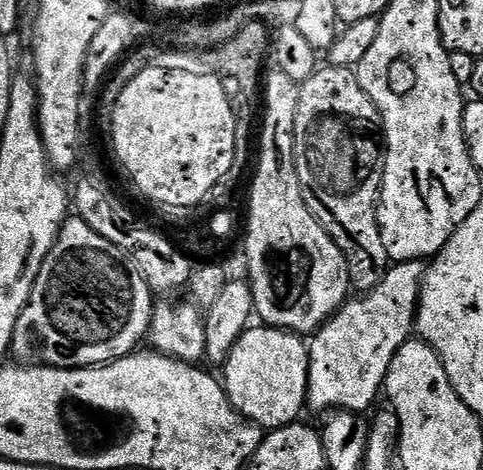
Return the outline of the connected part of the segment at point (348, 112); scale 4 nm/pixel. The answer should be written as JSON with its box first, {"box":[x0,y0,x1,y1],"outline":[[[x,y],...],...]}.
{"box":[294,67,384,257],"outline":[[[324,67],[319,68],[317,72],[314,72],[314,74],[311,75],[311,77],[303,82],[300,85],[300,88],[298,90],[298,106],[296,107],[296,123],[294,124],[294,155],[300,155],[300,171],[302,171],[301,175],[299,177],[304,177],[310,185],[314,185],[314,189],[320,193],[320,197],[326,201],[326,205],[330,207],[328,211],[332,213],[332,217],[334,217],[334,221],[336,221],[336,225],[342,229],[342,233],[352,241],[352,245],[356,245],[366,257],[380,257],[384,251],[384,239],[380,239],[380,227],[378,226],[378,203],[382,196],[382,162],[384,160],[384,134],[382,132],[382,117],[380,114],[378,114],[378,108],[375,107],[375,105],[372,103],[372,99],[366,92],[364,91],[364,87],[360,87],[360,83],[358,82],[358,75],[357,72],[355,72],[354,69],[336,69],[333,67]]]}

